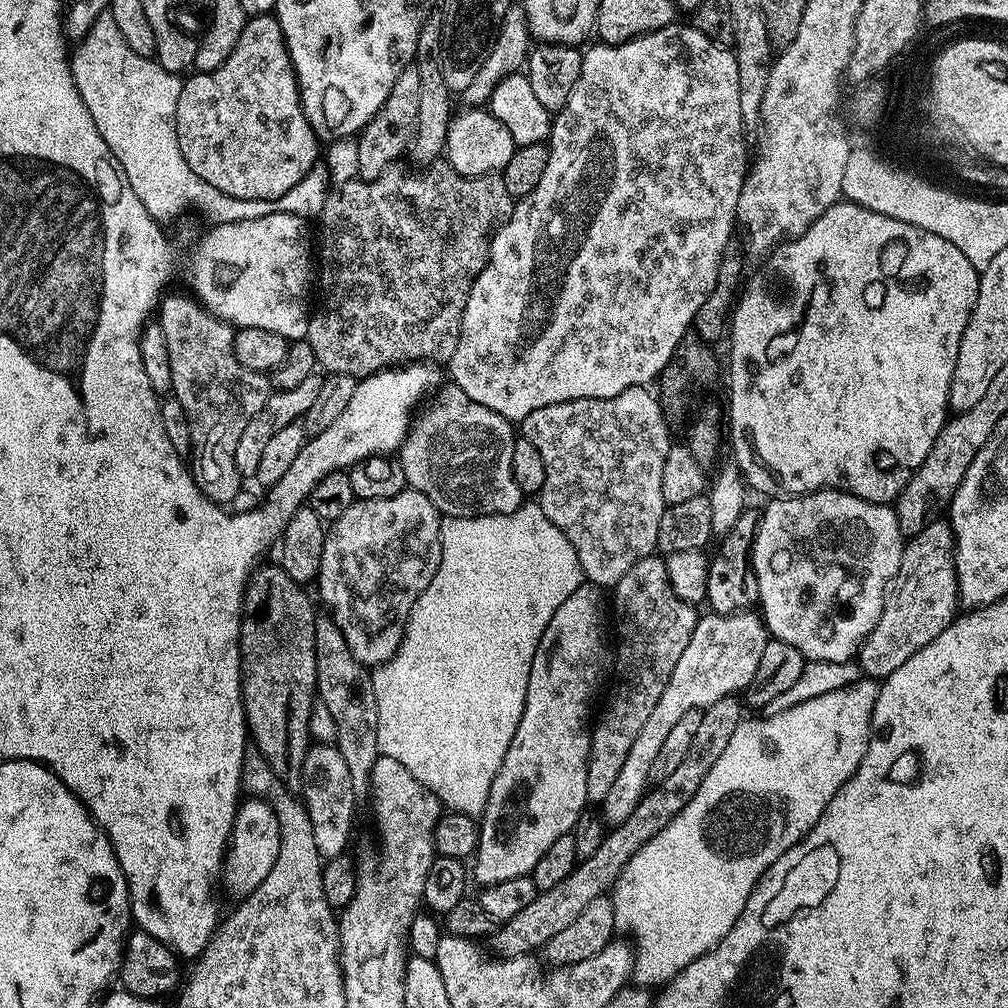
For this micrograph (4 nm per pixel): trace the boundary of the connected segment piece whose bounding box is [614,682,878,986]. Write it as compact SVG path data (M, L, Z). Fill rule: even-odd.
M864 683L868 684L860 684L857 688L832 688L829 692L820 692L817 696L812 696L809 700L786 709L785 712L776 712L773 716L766 717L765 720L741 719L734 734L730 734L730 742L726 742L726 750L722 750L718 762L710 766L706 778L702 778L702 786L698 786L698 794L694 794L688 807L683 808L657 836L650 838L650 842L646 842L646 846L642 846L642 850L638 850L634 858L630 858L620 879L614 885L614 903L617 921L621 925L625 924L626 927L632 928L636 934L634 980L637 985L653 986L652 984L660 983L663 985L676 977L682 969L690 966L692 962L711 952L717 942L732 929L734 922L742 914L750 894L756 891L757 884L764 879L768 868L774 862L778 862L782 854L786 854L795 844L803 840L823 816L828 803L836 797L836 793L843 788L844 783L855 774L868 749L872 732L872 711L876 705L878 691L875 683Z

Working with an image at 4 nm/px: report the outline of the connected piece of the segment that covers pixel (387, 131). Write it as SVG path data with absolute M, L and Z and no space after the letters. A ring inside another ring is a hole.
M409 66L402 70L398 82L390 90L386 102L374 114L372 121L358 133L355 141L358 150L358 176L365 182L381 179L384 171L412 147L412 140L416 136L416 123L418 122L418 101L422 95L422 86L418 83L418 70Z

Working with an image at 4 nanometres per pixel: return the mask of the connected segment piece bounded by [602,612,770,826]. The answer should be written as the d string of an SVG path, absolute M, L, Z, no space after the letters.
M750 613L731 616L707 614L708 616L701 615L697 619L690 642L678 658L666 690L647 716L647 721L643 723L618 778L602 803L602 814L609 825L615 826L627 820L640 806L646 795L644 779L647 778L652 763L658 760L670 730L674 730L680 722L689 719L693 714L714 706L722 698L743 693L754 678L758 662L768 645L770 633L764 627L763 619Z

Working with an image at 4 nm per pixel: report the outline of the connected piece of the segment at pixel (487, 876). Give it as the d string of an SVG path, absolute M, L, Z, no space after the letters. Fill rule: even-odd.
M585 582L554 610L554 618L550 618L550 626L544 628L542 642L538 642L538 650L534 654L534 662L530 666L530 682L526 686L526 706L522 710L522 718L518 722L518 730L514 734L514 742L510 742L510 750L506 750L506 758L490 786L488 795L488 804L484 807L480 825L480 847L477 848L474 857L474 863L471 865L470 876L473 881L476 880L480 886L491 886L501 884L507 880L513 880L519 876L526 876L535 873L541 867L546 850L558 842L558 838L569 835L577 827L586 805L589 803L587 796L587 764L591 758L591 742L594 729L594 715L592 716L592 703L596 700L596 695L600 692L600 687L604 684L604 671L610 668L610 640L604 637L604 596L599 587L591 582ZM564 627L568 627L568 652L563 652L559 648L560 639L564 636Z

